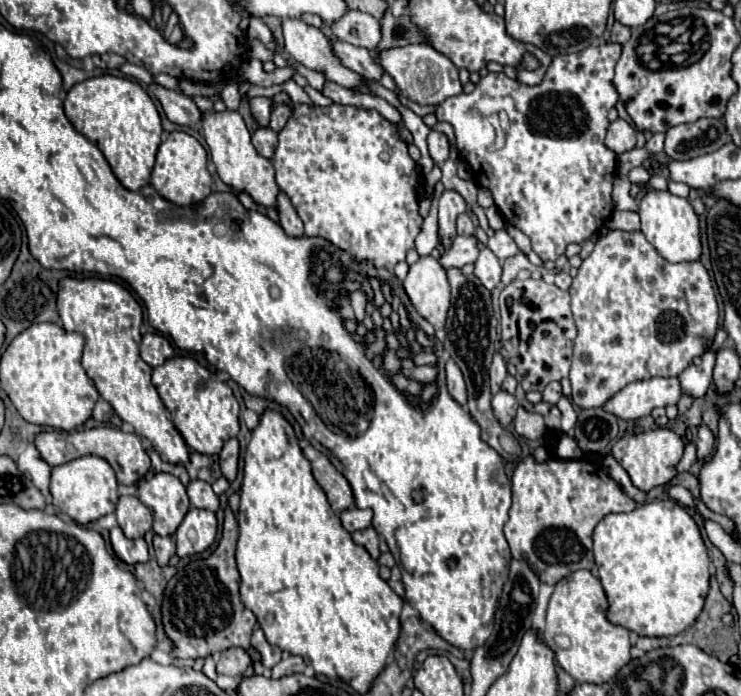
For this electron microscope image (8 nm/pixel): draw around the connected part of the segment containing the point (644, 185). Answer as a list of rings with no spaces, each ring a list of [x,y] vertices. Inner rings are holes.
[[[636,167],[636,169],[632,169],[630,173],[628,173],[628,179],[632,181],[632,183],[636,183],[638,187],[640,187],[640,197],[644,197],[646,193],[650,193],[652,189],[650,189],[650,185],[648,185],[648,181],[650,181],[650,171],[646,169],[646,167]]]

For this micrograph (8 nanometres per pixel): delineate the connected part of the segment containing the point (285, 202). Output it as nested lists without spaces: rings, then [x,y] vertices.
[[[278,191],[278,197],[276,197],[276,211],[280,215],[280,225],[284,227],[284,231],[290,235],[290,237],[300,237],[304,235],[304,229],[302,229],[302,221],[300,217],[294,213],[294,207],[290,205],[290,199],[286,197],[286,193]]]

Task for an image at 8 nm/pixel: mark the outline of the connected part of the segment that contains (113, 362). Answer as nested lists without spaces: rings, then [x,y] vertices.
[[[64,277],[58,285],[58,313],[66,331],[76,331],[86,337],[82,367],[94,381],[102,399],[106,399],[114,413],[130,423],[138,437],[146,437],[166,463],[190,463],[188,445],[168,419],[168,411],[150,381],[152,367],[140,359],[140,325],[142,307],[118,283],[108,279],[72,279]]]

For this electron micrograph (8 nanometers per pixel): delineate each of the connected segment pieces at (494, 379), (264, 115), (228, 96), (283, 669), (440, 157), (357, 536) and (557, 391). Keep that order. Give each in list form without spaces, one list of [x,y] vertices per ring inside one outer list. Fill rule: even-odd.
[[[500,353],[494,355],[494,361],[492,361],[492,367],[490,367],[490,385],[492,385],[492,395],[496,395],[500,389],[502,389],[502,381],[506,377],[506,365],[504,365],[504,359]]]
[[[256,97],[256,99],[252,99],[250,105],[252,105],[252,115],[256,117],[258,125],[268,125],[270,113],[272,113],[270,101],[266,97]]]
[[[230,83],[230,85],[224,87],[224,91],[222,91],[222,101],[226,103],[228,109],[238,109],[238,105],[240,105],[240,93],[238,93],[236,83]]]
[[[284,653],[282,655],[282,661],[278,665],[272,667],[272,677],[278,679],[278,677],[284,677],[284,675],[292,675],[292,673],[302,673],[306,669],[302,657],[296,657],[296,655],[288,655]]]
[[[432,129],[432,131],[428,133],[428,149],[430,149],[432,159],[434,159],[434,161],[436,161],[436,165],[440,167],[440,165],[448,159],[450,143],[448,143],[448,139],[446,139],[446,135],[444,135],[444,133],[440,133],[440,131]]]
[[[366,527],[362,531],[354,531],[352,539],[354,539],[356,545],[366,547],[372,559],[378,559],[378,555],[380,555],[380,551],[378,551],[378,535],[376,535],[376,531],[372,527]]]
[[[552,381],[552,383],[548,383],[548,385],[544,387],[542,395],[544,395],[544,401],[546,401],[546,403],[550,403],[550,405],[556,405],[556,401],[562,397],[560,383],[558,383],[558,381]]]

